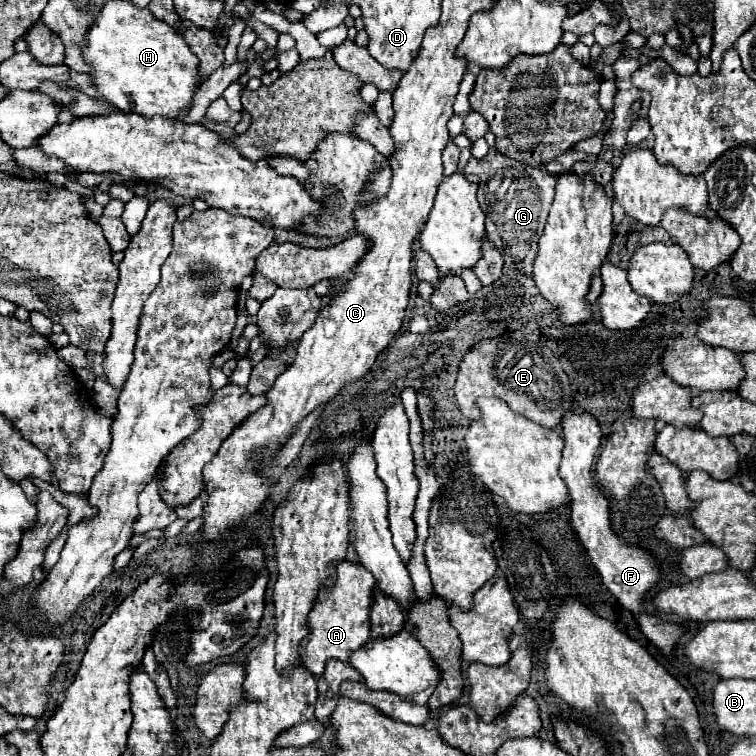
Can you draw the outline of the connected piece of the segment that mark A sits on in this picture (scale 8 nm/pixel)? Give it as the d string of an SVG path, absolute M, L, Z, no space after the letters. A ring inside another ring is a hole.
M342 561L336 565L336 585L332 589L322 589L318 601L310 613L312 633L308 643L300 649L302 665L314 675L320 677L324 673L328 659L338 659L348 663L350 653L356 647L362 647L370 639L370 607L376 589L376 579L362 565L354 565Z

